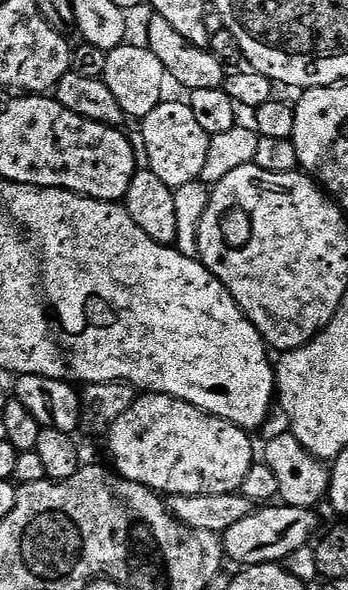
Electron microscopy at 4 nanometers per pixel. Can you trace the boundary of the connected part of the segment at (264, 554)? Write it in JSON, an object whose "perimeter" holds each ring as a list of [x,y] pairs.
{"perimeter":[[[267,504],[241,524],[233,524],[229,532],[229,558],[240,562],[240,567],[260,566],[277,562],[286,563],[298,550],[310,547],[311,537],[319,530],[318,513],[305,507],[289,507],[284,504]]]}

